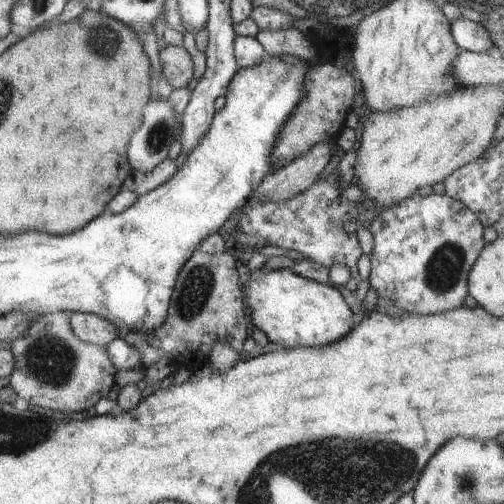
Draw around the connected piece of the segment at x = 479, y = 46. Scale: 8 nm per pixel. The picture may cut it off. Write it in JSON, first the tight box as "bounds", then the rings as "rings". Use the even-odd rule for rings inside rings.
{"bounds":[451,17,495,53],"rings":[[[463,17],[451,22],[451,36],[461,51],[474,53],[495,52],[488,32],[481,23],[465,20]]]}

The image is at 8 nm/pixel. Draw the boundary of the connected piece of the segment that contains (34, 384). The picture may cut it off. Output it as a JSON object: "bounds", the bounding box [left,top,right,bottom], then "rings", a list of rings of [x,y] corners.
{"bounds":[10,313,119,414],"rings":[[[66,313],[41,315],[31,322],[27,332],[12,342],[10,349],[16,367],[10,385],[30,406],[62,414],[81,413],[108,396],[119,372],[112,364],[107,348],[79,340],[72,331]]]}

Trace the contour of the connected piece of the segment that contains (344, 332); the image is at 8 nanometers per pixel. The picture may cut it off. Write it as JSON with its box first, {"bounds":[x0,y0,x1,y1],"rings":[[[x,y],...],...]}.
{"bounds":[242,268,356,349],"rings":[[[265,268],[251,272],[250,279],[246,285],[247,287],[242,288],[242,290],[252,328],[257,328],[264,332],[270,343],[273,342],[284,349],[327,346],[348,337],[348,334],[356,326],[352,321],[354,314],[350,306],[346,304],[342,294],[340,294],[335,285],[331,284],[328,286],[323,283],[307,280],[290,269],[279,269],[269,272]]]}

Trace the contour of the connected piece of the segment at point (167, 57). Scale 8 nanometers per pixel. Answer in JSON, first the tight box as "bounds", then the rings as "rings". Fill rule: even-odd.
{"bounds":[160,45,194,89],"rings":[[[168,45],[160,51],[163,75],[174,89],[187,88],[194,78],[194,64],[183,46]]]}

